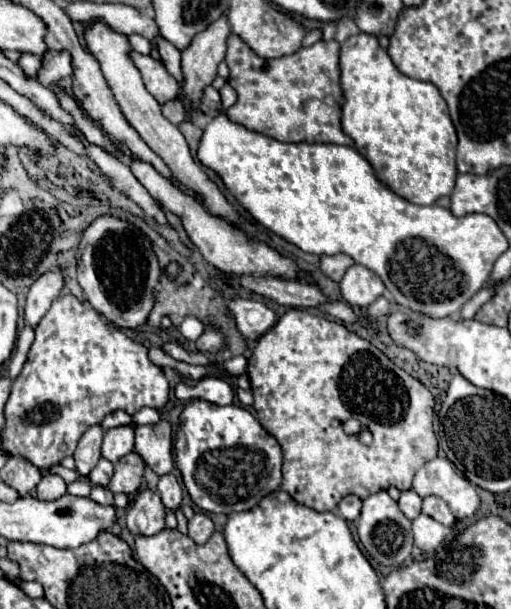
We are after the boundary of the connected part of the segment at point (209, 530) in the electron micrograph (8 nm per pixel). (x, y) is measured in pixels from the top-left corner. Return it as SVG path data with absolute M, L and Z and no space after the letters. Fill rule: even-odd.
M197 513L191 521L189 521L189 537L197 543L197 545L205 545L207 539L215 533L213 521L205 515L205 513Z

